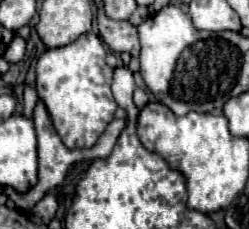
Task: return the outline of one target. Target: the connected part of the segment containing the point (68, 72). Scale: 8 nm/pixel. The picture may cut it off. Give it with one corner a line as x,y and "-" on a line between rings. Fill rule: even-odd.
82,34
68,46
46,50
36,62
36,92
44,102
52,126
68,148
92,148
112,122
118,108
112,90
112,70
106,64
106,48
96,34

